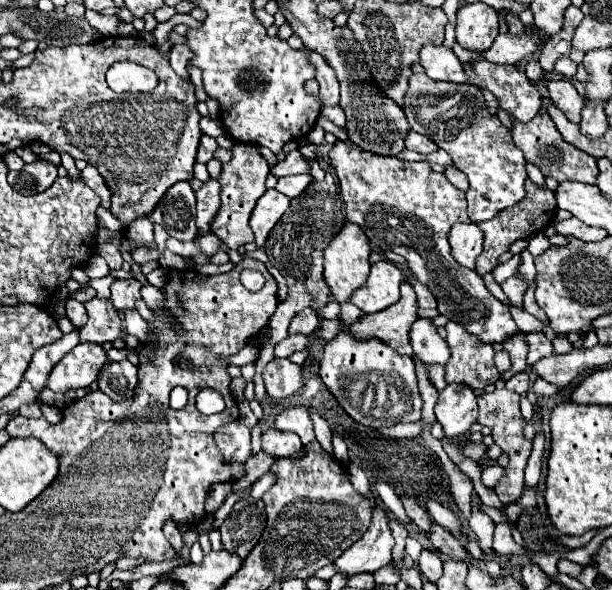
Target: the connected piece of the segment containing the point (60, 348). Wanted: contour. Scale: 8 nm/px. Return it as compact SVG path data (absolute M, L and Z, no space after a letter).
M69 332L69 334L63 334L57 342L49 344L49 346L43 346L39 350L33 352L33 358L29 362L29 368L25 370L25 380L31 382L31 386L35 390L43 390L45 388L45 382L49 378L49 372L53 370L53 366L71 350L79 344L79 334L77 332Z

